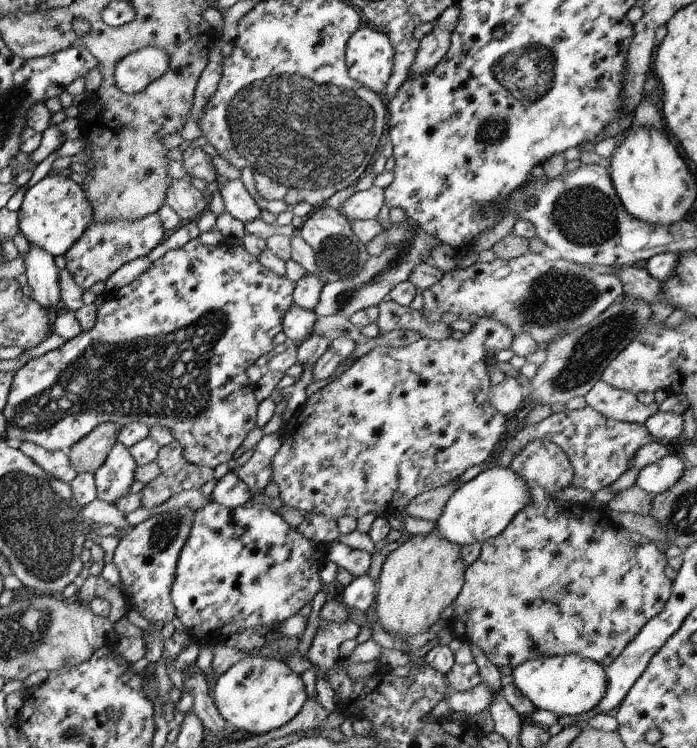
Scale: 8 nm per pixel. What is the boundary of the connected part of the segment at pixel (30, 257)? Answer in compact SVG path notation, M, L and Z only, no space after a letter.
M29 244L22 259L27 285L31 289L31 299L47 310L50 306L59 307L60 291L57 279L59 269L55 267L53 256L45 250Z

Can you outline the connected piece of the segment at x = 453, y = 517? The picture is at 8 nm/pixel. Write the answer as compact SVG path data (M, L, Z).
M499 465L481 472L469 482L459 486L441 510L441 516L435 520L439 538L457 544L459 548L475 542L483 543L489 538L501 534L517 512L529 504L529 494L525 482L511 472L510 468Z

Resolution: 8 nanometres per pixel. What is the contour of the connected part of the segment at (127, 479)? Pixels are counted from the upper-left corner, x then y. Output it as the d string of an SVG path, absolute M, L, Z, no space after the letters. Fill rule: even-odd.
M116 443L105 458L105 461L95 470L93 479L96 487L96 498L109 504L114 504L115 500L123 498L129 490L136 470L136 463L131 459L129 452L120 443Z

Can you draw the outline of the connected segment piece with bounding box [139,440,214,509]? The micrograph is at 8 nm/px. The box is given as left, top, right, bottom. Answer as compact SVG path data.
M173 440L158 448L155 458L159 473L139 491L141 507L159 507L171 496L185 490L200 490L214 478L213 468L199 467L185 461L181 446Z

